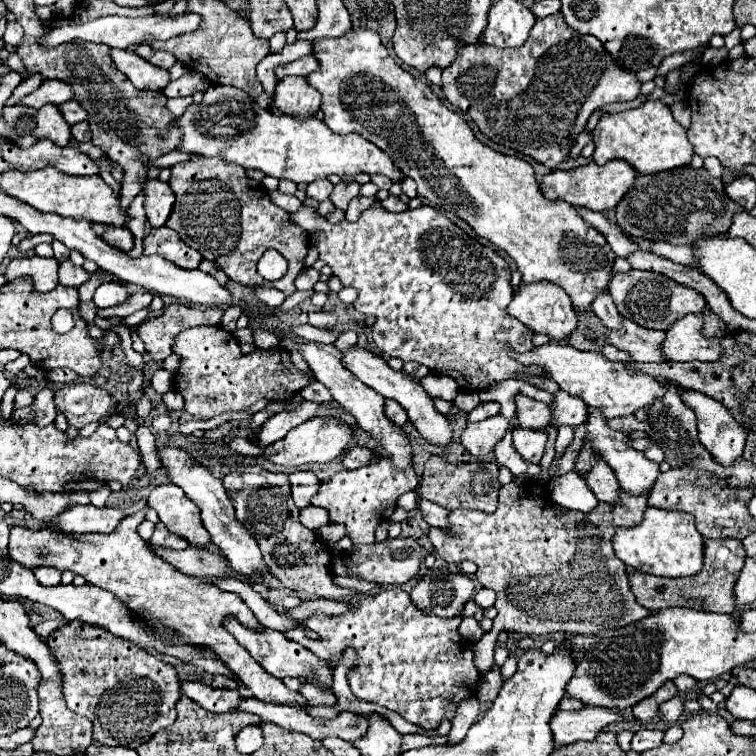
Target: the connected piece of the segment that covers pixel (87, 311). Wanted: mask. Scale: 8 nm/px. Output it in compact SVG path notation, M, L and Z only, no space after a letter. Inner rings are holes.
M81 302L81 304L79 304L79 314L81 314L81 318L83 318L85 322L93 324L95 314L97 314L97 306L95 306L93 302Z

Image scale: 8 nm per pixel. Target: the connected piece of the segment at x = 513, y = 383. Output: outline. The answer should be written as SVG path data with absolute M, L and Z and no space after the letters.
M503 380L495 386L489 386L487 390L481 390L479 392L479 398L481 400L491 400L491 402L497 402L501 405L500 413L510 420L510 427L513 427L513 420L516 417L516 405L515 396L517 394L525 394L529 398L535 398L535 400L541 400L545 404L551 404L553 402L553 394L545 392L545 390L539 390L535 388L533 384L525 382L525 380Z

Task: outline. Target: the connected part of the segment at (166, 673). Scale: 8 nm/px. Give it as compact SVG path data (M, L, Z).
M69 622L65 628L55 630L47 640L49 650L59 662L59 672L63 676L63 696L69 710L89 718L93 722L93 740L105 746L127 746L139 748L149 742L153 734L171 726L177 718L175 704L181 698L181 680L173 666L153 658L137 644L113 636L103 628L95 628L81 622Z

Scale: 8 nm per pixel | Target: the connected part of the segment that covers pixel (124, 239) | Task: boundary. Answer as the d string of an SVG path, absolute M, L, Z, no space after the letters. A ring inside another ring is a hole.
M93 224L93 230L97 236L101 236L107 244L129 252L133 248L133 234L125 226L107 226L107 224Z

